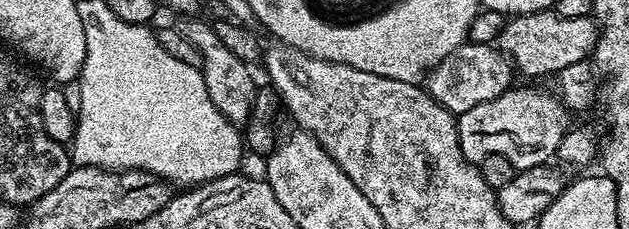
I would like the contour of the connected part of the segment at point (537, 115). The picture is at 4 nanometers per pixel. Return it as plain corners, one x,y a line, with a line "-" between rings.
511,87
503,95
491,99
487,103
479,103
479,107
471,107
471,111
457,117
457,135
461,156
470,163
480,163
487,159
487,155
503,155
513,164
514,170
530,169
536,165
546,164
550,159
556,158
559,143
563,143
565,134
571,128
569,122
570,110
560,96
552,97
541,89
517,89

